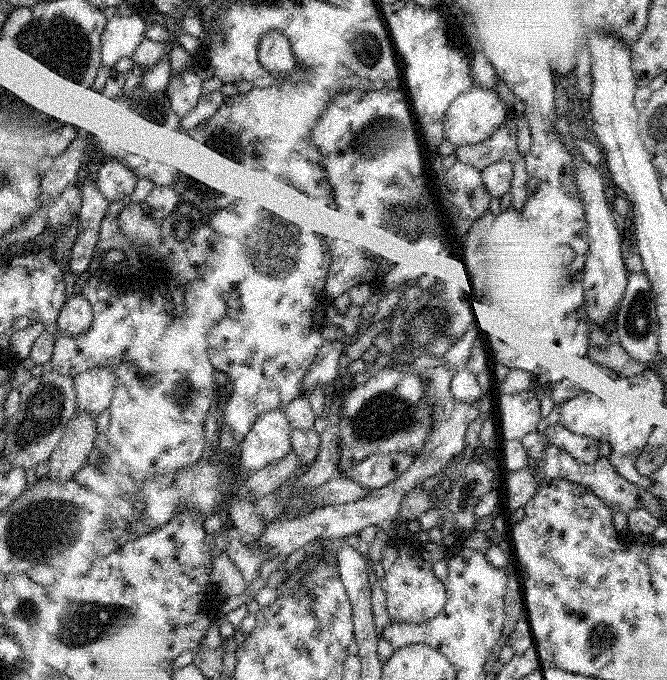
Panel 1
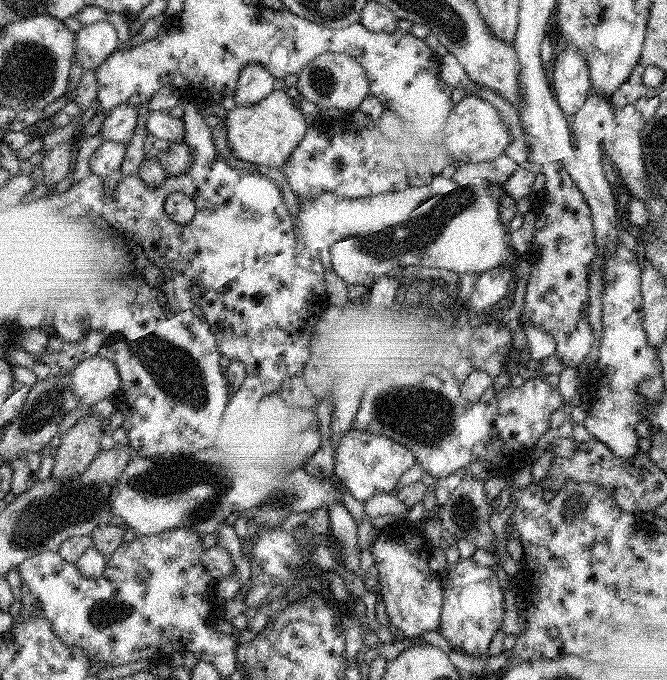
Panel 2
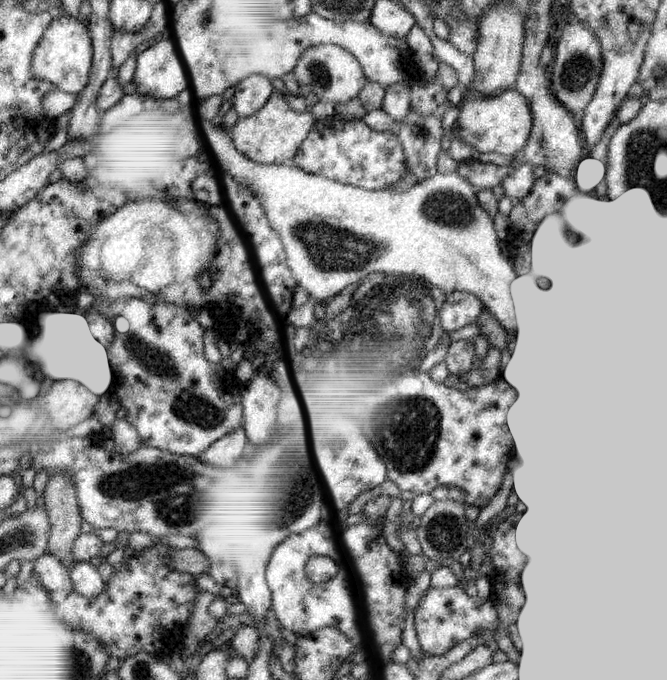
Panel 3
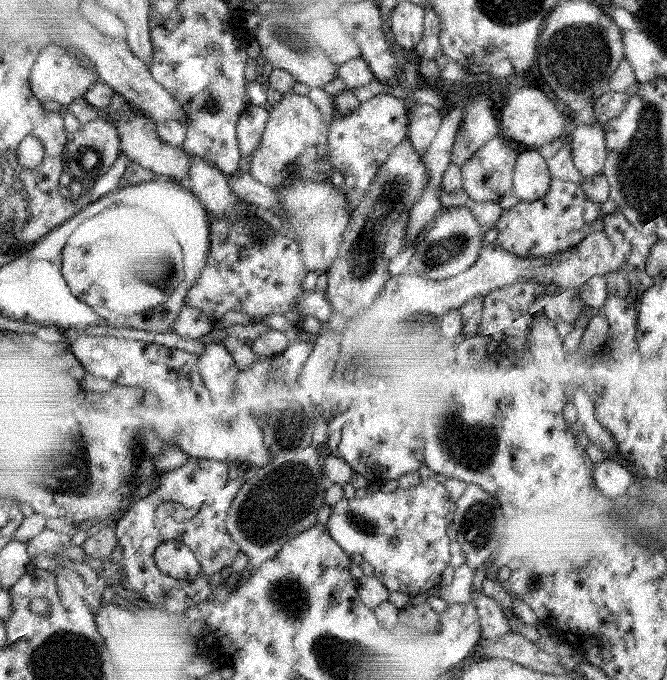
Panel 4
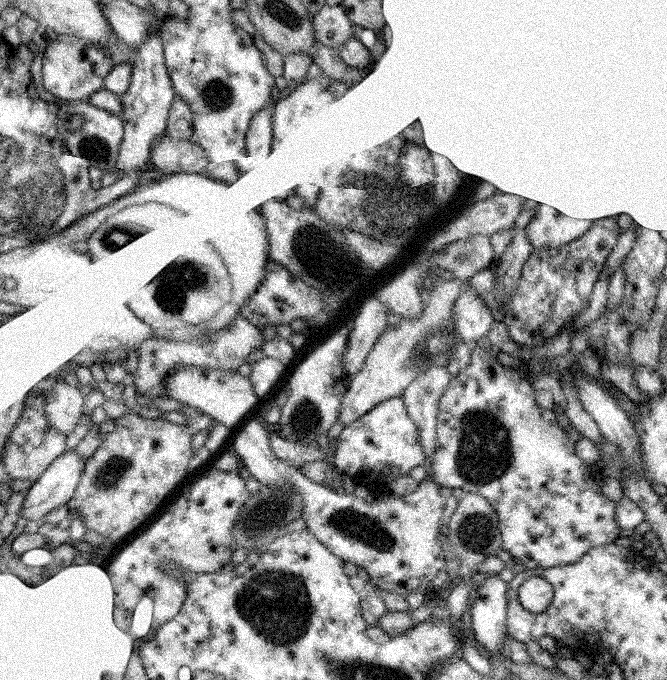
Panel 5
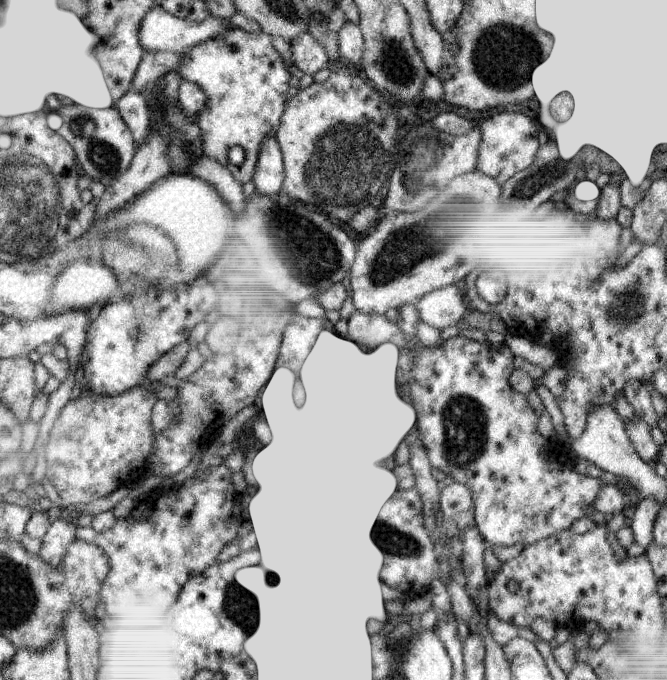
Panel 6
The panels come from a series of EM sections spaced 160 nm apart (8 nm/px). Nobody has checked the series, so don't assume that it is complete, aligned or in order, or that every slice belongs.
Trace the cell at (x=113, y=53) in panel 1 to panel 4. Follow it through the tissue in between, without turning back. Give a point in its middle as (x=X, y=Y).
(x=108, y=23)

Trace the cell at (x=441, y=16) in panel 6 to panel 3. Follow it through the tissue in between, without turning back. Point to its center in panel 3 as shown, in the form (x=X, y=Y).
(x=386, y=17)

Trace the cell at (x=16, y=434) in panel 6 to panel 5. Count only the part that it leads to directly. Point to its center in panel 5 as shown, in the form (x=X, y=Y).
(x=34, y=445)

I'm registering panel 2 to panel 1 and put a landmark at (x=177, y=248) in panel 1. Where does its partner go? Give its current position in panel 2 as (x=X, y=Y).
(x=168, y=235)

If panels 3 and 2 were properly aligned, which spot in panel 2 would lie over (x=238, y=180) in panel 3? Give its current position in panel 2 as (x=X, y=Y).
(x=243, y=180)

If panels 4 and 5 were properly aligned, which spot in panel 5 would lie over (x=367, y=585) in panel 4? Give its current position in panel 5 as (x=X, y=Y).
(x=356, y=590)

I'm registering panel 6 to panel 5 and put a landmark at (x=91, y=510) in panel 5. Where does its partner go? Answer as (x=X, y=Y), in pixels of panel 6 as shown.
(x=52, y=481)

